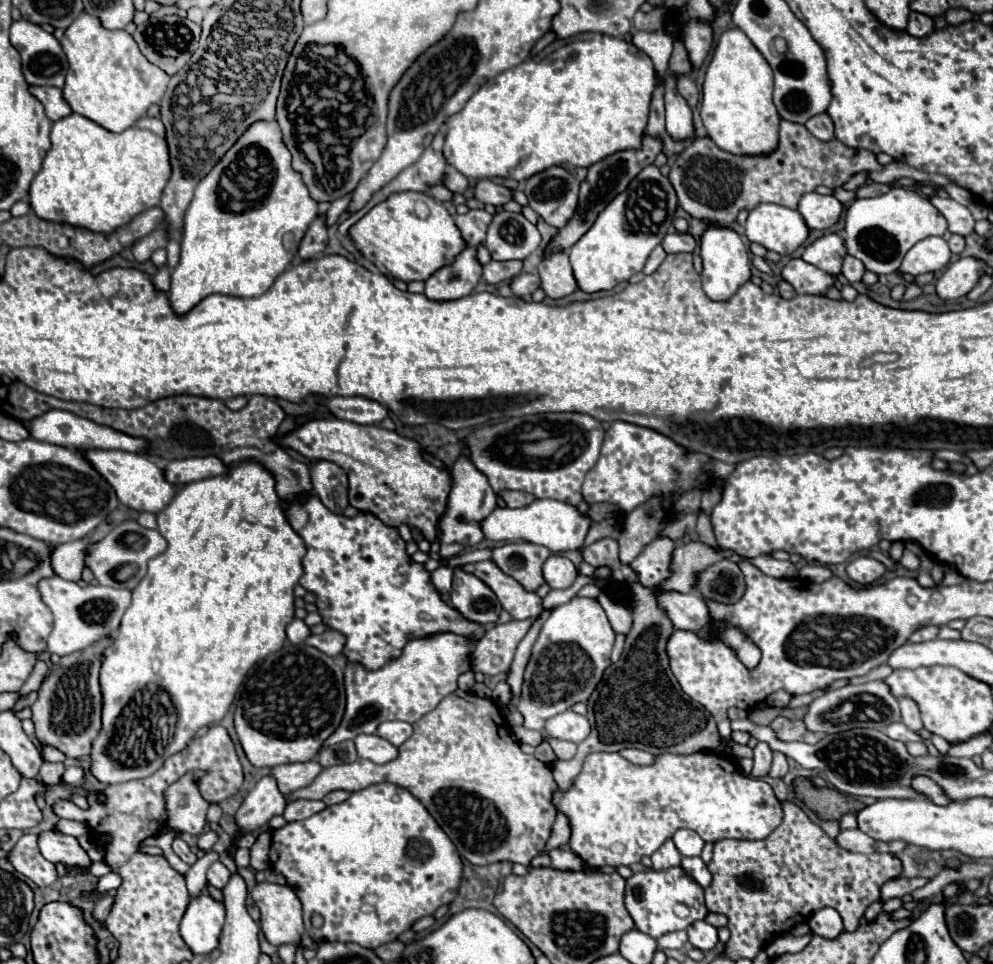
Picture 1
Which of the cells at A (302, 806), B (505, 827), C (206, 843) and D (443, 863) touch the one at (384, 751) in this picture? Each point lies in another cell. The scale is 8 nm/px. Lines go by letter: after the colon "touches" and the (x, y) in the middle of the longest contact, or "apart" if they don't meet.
A: apart
B: touches (384, 762)
C: apart
D: apart

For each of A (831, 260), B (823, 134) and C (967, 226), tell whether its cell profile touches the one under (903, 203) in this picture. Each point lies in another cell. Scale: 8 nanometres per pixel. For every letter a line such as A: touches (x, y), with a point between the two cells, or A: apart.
A: touches (844, 243)
B: apart
C: touches (939, 212)

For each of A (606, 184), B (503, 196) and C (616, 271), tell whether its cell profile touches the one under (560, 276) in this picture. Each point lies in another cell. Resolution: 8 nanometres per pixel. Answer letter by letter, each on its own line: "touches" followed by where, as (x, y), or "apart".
A: touches (555, 253)
B: apart
C: touches (572, 270)

